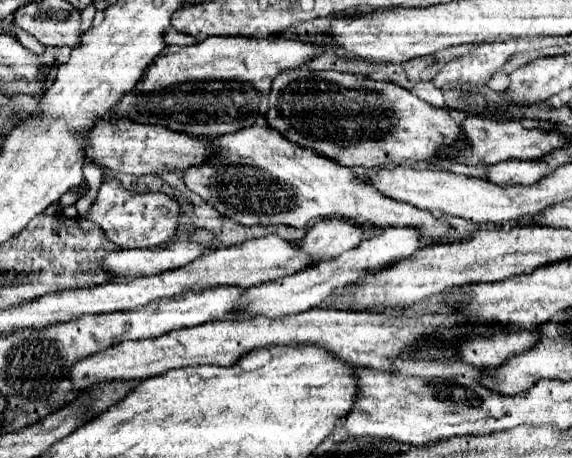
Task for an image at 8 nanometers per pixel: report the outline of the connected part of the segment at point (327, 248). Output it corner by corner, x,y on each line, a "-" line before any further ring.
323,218
299,240
299,248
315,260
329,260
361,244
361,224
345,218

